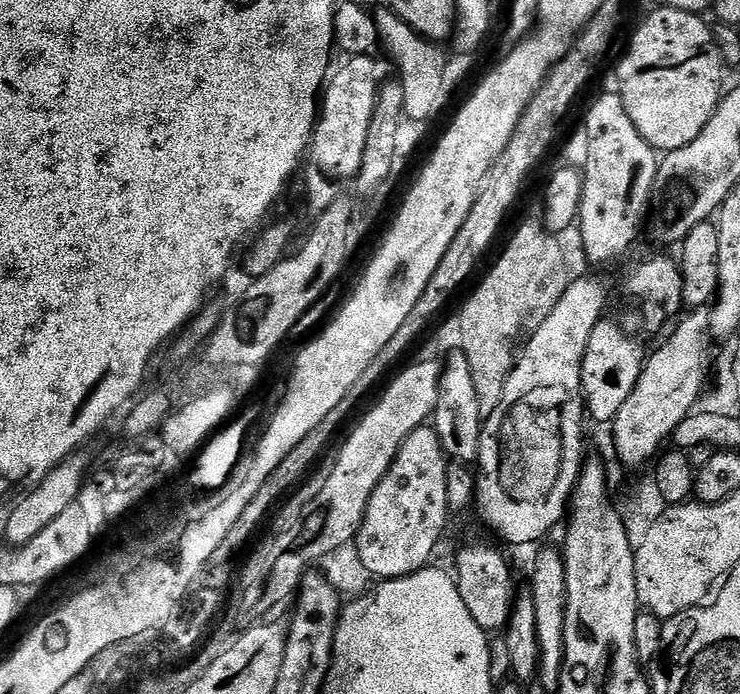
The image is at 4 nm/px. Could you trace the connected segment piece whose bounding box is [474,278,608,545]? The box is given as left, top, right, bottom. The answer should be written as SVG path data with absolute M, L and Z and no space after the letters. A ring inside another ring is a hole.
M585 278L570 285L542 326L528 337L505 382L498 406L485 419L480 435L478 475L474 480L474 508L508 544L539 545L539 540L559 520L561 523L565 519L576 479L586 459L582 452L586 421L586 405L580 387L582 362L586 342L590 342L594 326L598 326L605 315L607 304L608 288L602 281Z

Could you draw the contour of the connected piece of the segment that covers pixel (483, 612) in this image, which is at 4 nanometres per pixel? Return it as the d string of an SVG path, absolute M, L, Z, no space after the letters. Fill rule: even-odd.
M466 545L456 556L454 579L456 589L462 594L462 602L466 602L466 610L470 610L470 618L474 618L485 633L496 634L507 628L514 599L512 568L494 545Z

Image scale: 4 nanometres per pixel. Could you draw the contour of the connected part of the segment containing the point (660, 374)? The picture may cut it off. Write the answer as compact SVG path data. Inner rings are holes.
M707 307L689 311L688 317L650 352L634 390L630 390L630 398L612 419L612 444L626 467L636 468L651 461L665 447L664 440L666 444L677 426L691 415L691 407L701 397L706 386L704 374L710 370L708 314Z

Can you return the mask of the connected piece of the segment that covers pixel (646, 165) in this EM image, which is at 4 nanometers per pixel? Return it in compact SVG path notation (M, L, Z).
M615 91L600 96L588 108L588 117L582 122L588 132L588 162L582 169L584 186L578 217L578 238L582 252L591 265L606 264L622 257L635 242L640 230L640 220L651 201L656 182L658 153L638 134L638 126L630 122L626 106Z

